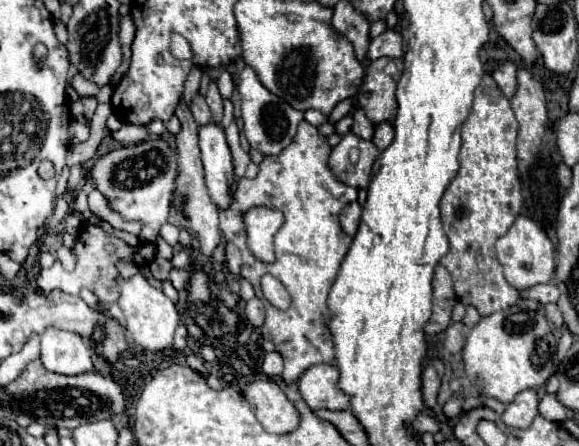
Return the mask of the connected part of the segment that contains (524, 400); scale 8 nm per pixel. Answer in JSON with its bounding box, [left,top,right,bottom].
[503,389,539,429]

